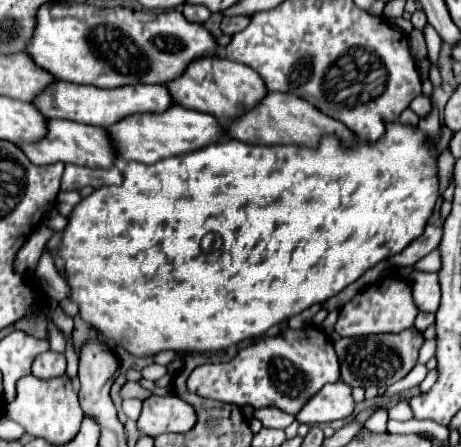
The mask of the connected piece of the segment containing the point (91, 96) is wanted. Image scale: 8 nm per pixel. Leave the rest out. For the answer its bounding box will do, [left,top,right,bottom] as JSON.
[33,81,175,127]

